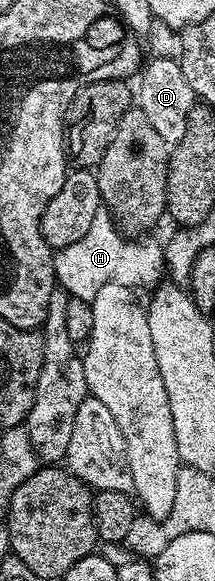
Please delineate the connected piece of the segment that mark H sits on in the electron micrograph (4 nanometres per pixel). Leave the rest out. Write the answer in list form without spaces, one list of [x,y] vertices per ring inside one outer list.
[[[100,205],[92,219],[91,228],[84,237],[55,252],[55,282],[71,298],[89,303],[98,293],[98,289],[108,283],[139,290],[152,289],[163,280],[166,273],[165,248],[160,241],[158,243],[152,239],[145,239],[127,239],[119,231],[110,211]]]

